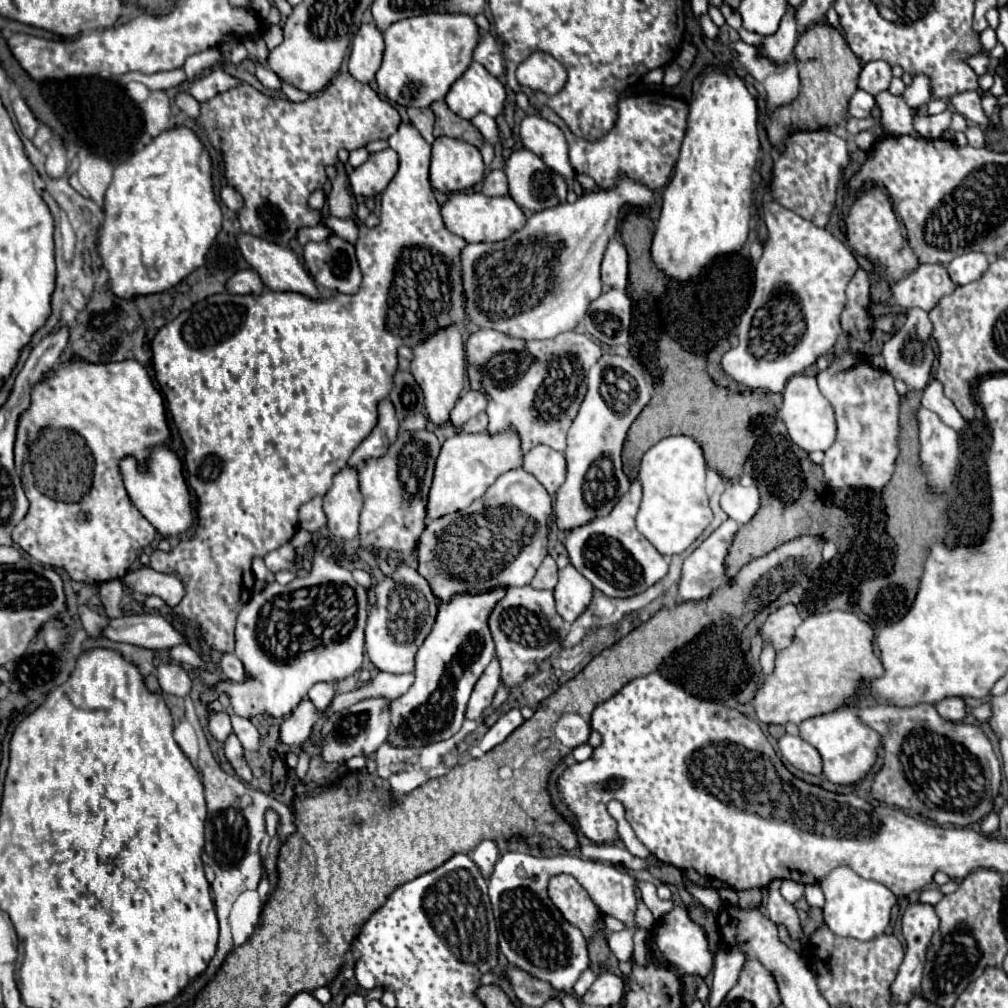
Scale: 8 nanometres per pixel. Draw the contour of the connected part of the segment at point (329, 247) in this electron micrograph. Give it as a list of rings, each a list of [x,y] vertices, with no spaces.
[[[333,235],[321,243],[307,243],[303,257],[311,277],[325,289],[343,295],[359,291],[361,269],[351,243]]]

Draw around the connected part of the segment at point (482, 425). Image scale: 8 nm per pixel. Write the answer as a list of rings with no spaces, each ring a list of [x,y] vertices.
[[[485,413],[475,415],[475,417],[469,419],[467,425],[465,425],[465,431],[467,431],[467,433],[483,433],[485,429],[487,429],[487,415],[485,415]]]

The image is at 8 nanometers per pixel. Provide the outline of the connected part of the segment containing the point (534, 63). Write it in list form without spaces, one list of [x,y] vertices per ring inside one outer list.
[[[543,52],[532,53],[516,71],[516,77],[521,85],[533,90],[539,90],[545,95],[555,95],[567,81],[565,67]]]

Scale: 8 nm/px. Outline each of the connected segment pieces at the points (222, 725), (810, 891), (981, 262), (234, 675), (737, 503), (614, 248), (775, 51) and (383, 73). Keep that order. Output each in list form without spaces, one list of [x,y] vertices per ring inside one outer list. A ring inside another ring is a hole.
[[[207,711],[207,719],[209,719],[209,733],[213,735],[213,739],[217,741],[225,741],[233,729],[231,729],[231,719],[229,719],[229,713],[227,711]]]
[[[805,885],[805,899],[809,907],[823,907],[823,891],[819,885]]]
[[[967,253],[967,255],[959,255],[955,257],[947,271],[949,271],[949,277],[953,279],[955,285],[967,285],[971,281],[977,281],[989,267],[989,261],[983,253]]]
[[[231,653],[223,655],[223,657],[221,657],[219,667],[221,667],[221,671],[223,671],[229,679],[243,681],[243,675],[245,675],[245,671],[243,671],[243,663],[241,663],[235,655],[231,655]]]
[[[731,483],[721,495],[721,509],[739,525],[745,525],[759,509],[759,491],[757,487],[743,487]]]
[[[611,239],[607,245],[601,263],[601,281],[619,291],[627,287],[627,251],[619,239]]]
[[[789,7],[781,19],[779,29],[763,39],[763,47],[759,49],[759,53],[783,65],[785,61],[791,59],[795,43],[797,43],[797,21],[795,21],[795,9]]]
[[[427,13],[419,17],[409,17],[393,23],[385,33],[385,53],[383,63],[377,71],[379,93],[387,97],[391,103],[403,107],[429,107],[435,101],[441,101],[449,87],[467,71],[473,61],[473,49],[479,43],[479,27],[473,17],[465,13]]]

